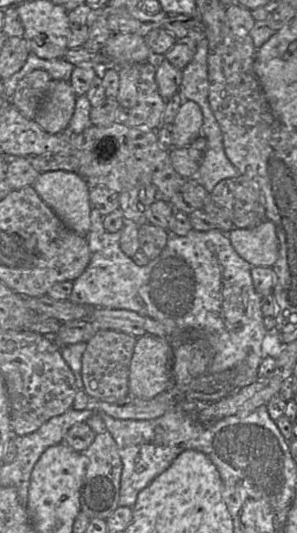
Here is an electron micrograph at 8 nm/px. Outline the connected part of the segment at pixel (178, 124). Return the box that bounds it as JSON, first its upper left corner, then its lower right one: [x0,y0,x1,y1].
[172,100,203,148]

